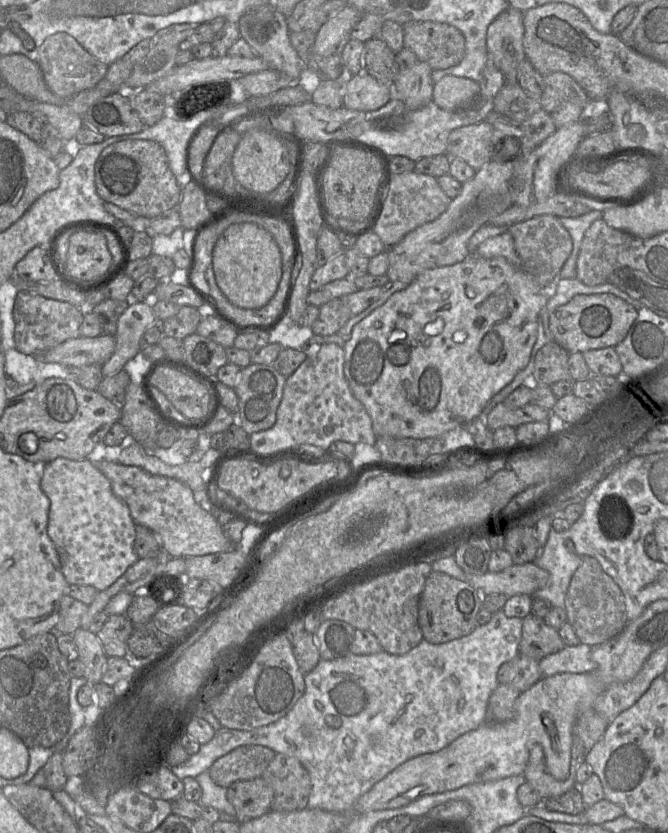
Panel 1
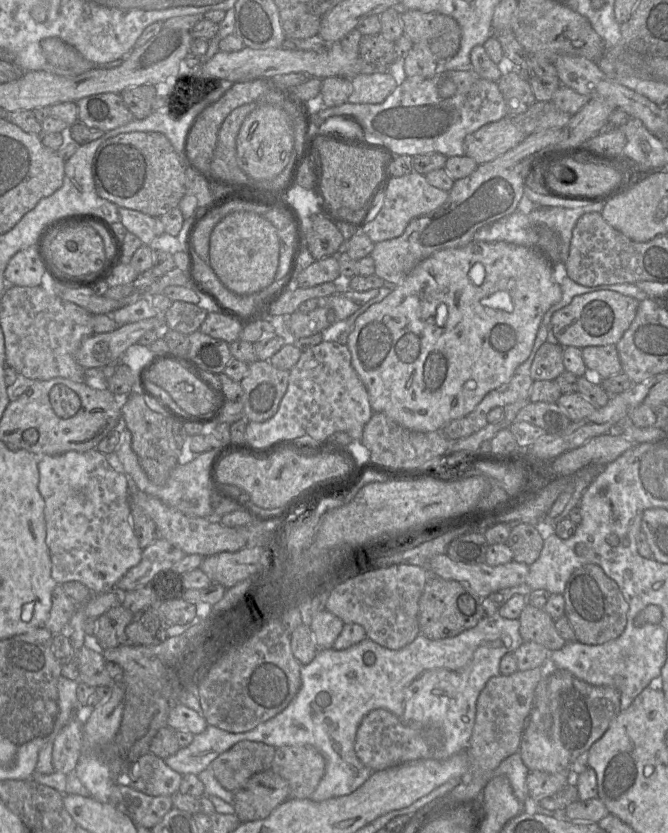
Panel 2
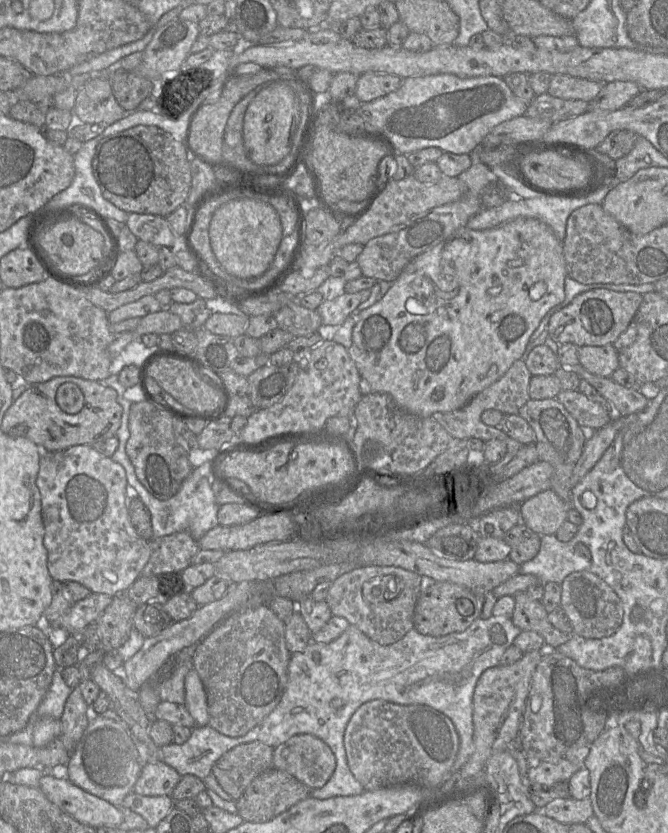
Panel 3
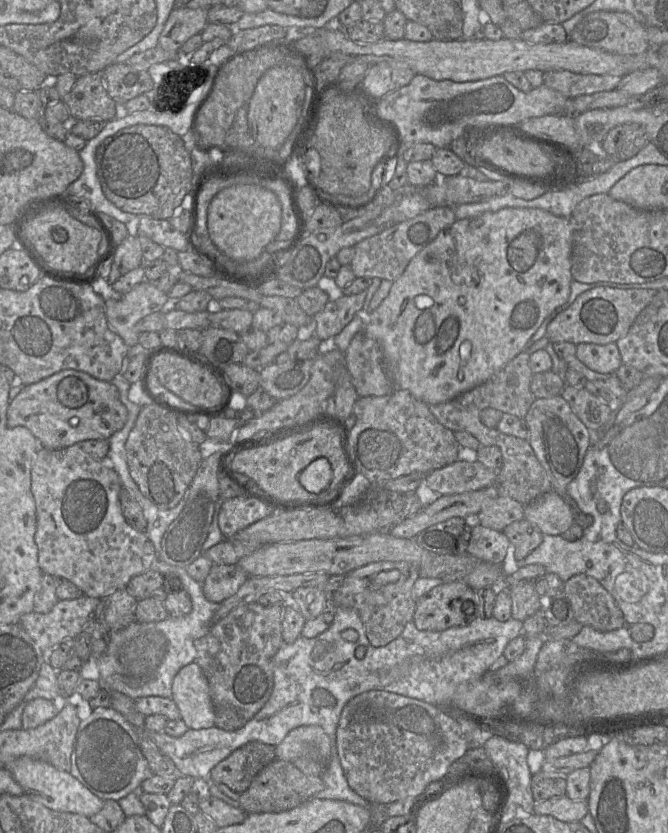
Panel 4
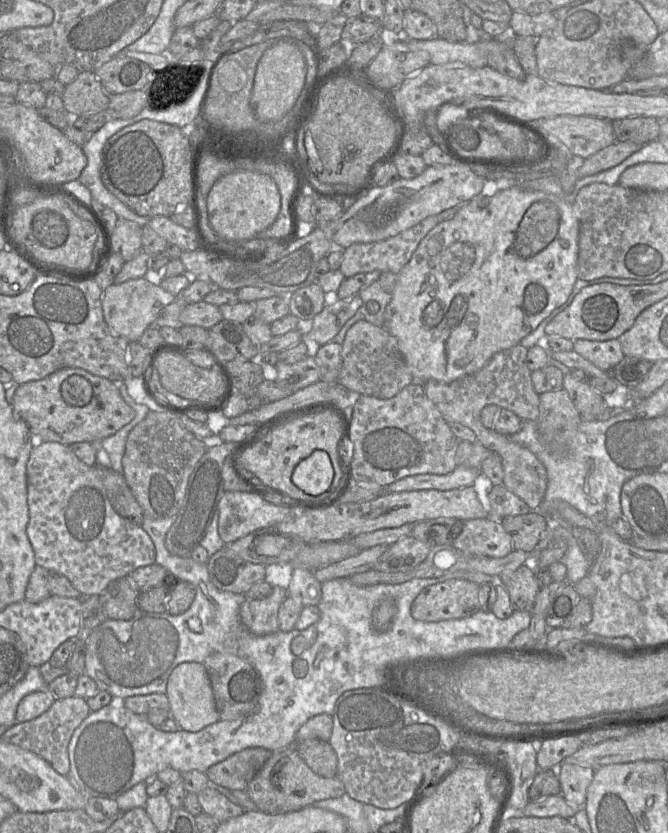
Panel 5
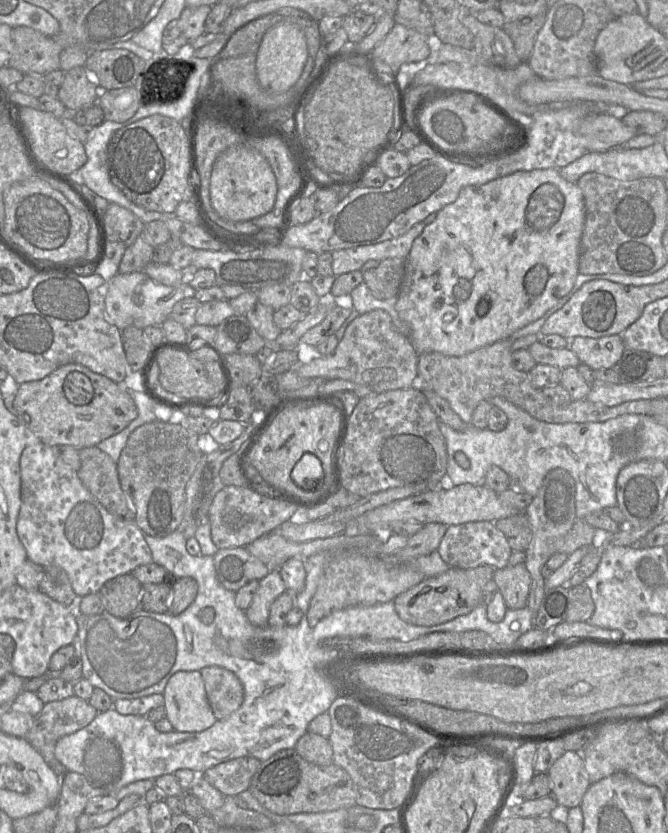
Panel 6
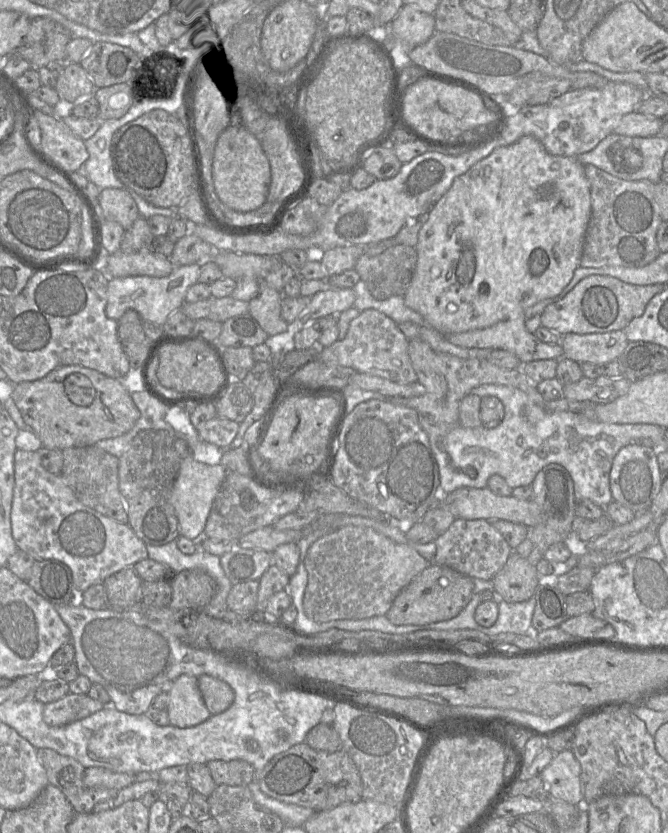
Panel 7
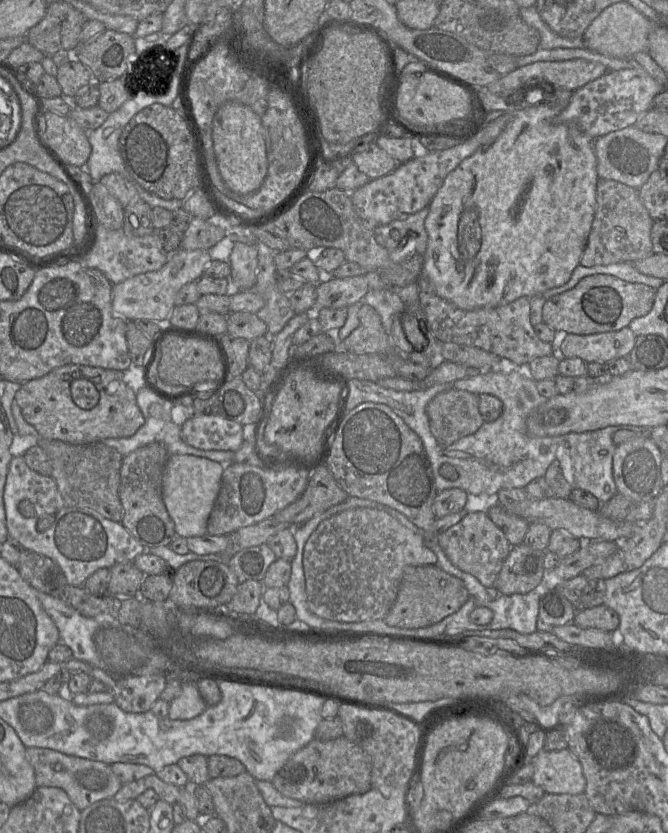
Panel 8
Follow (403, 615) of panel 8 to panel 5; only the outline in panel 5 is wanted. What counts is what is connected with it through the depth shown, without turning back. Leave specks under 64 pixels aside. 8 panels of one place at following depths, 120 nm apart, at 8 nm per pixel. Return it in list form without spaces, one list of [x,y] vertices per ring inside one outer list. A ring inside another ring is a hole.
[[[449,579],[425,587],[411,606],[411,615],[423,622],[470,617],[481,610],[479,585],[465,579]]]

